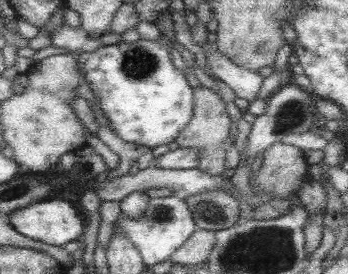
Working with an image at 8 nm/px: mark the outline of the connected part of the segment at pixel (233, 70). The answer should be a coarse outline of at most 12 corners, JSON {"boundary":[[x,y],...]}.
{"boundary":[[205,41],[210,71],[237,97],[250,103],[264,80],[259,72],[223,57],[216,43]]}

